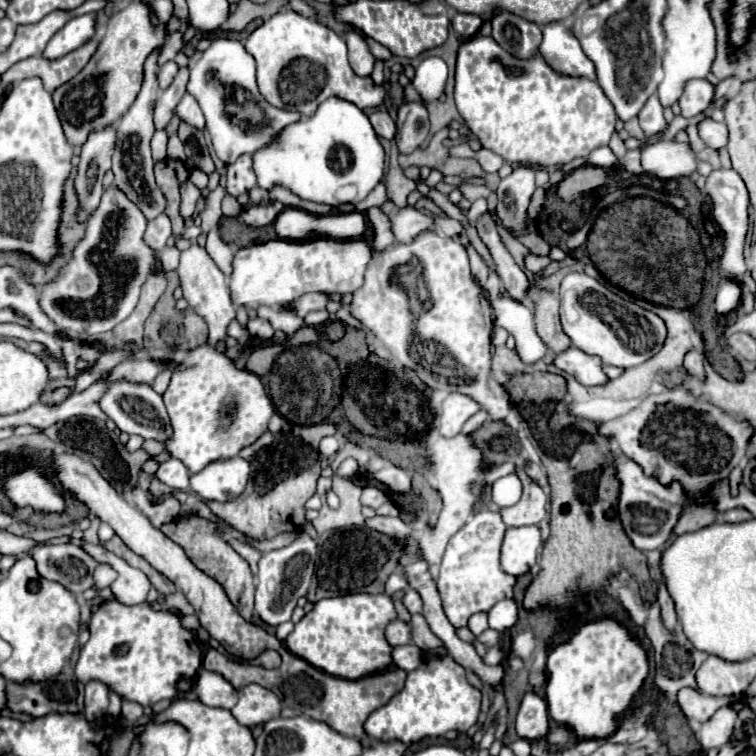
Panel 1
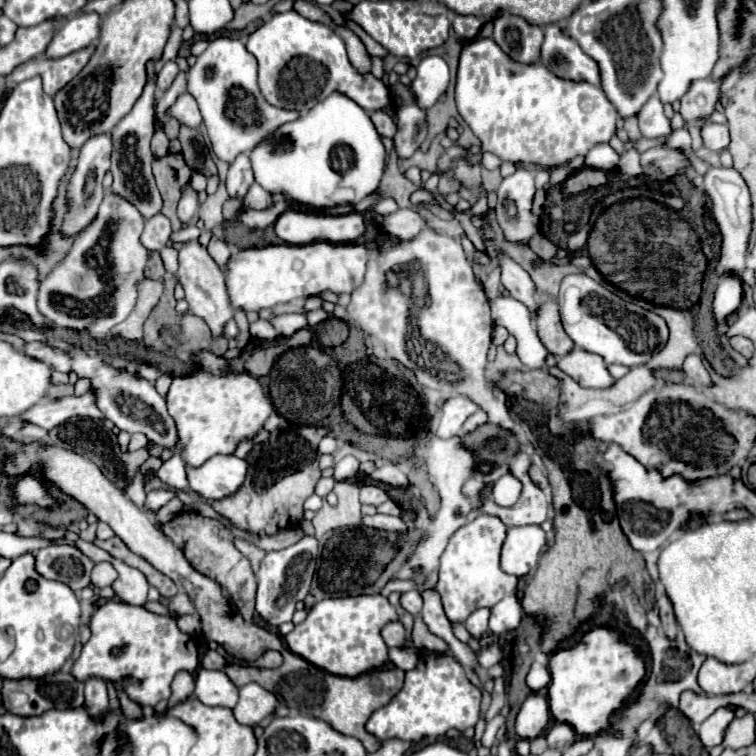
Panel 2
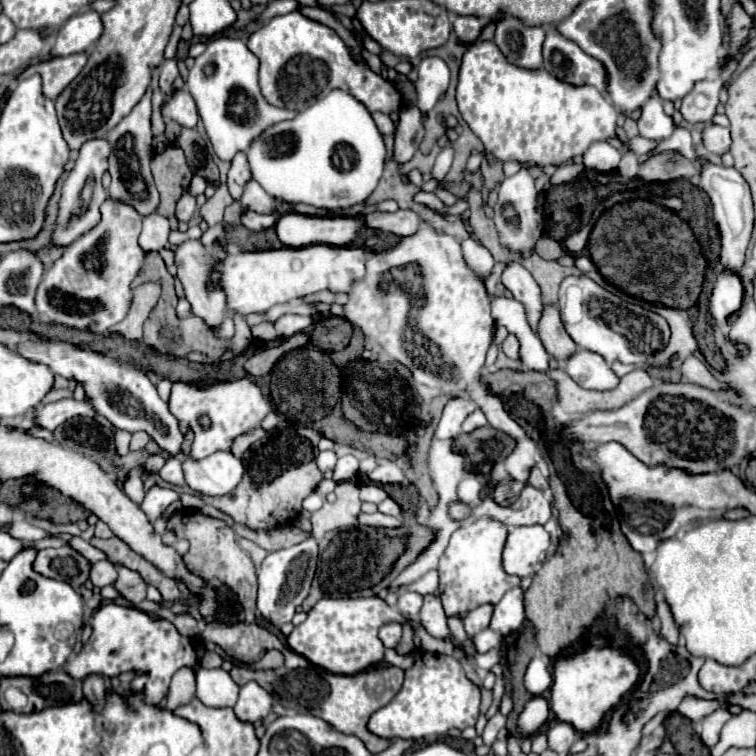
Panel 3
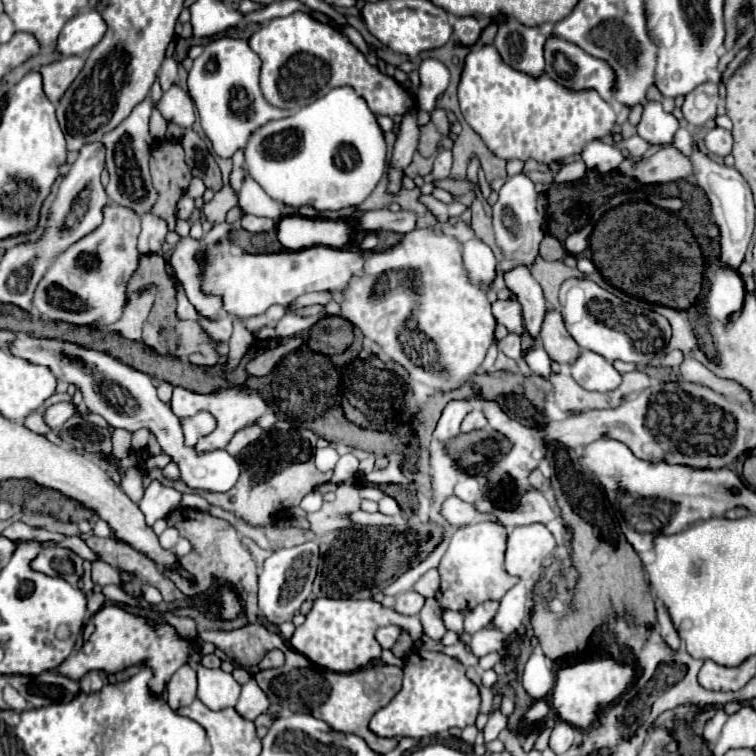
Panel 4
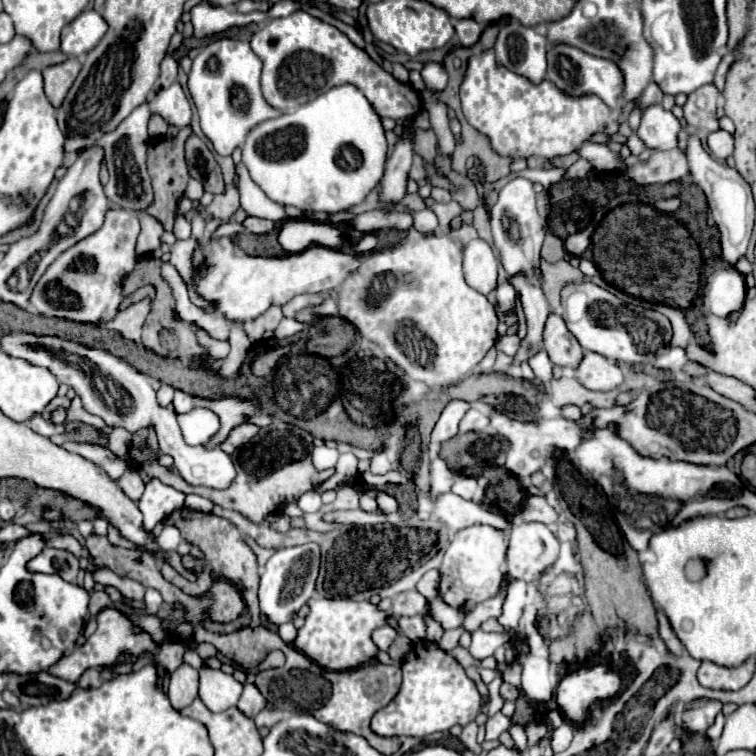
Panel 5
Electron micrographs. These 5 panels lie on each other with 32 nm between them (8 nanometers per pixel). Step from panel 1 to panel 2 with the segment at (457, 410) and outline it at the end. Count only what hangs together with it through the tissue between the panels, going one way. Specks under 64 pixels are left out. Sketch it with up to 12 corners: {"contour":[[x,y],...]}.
{"contour":[[452,396],[442,408],[436,436],[462,434],[464,420],[478,410],[466,396]]}

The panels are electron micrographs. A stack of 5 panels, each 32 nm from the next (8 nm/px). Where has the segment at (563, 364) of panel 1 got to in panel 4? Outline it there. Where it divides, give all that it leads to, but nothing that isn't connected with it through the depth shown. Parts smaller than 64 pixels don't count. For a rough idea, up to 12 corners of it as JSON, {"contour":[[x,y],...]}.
{"contour":[[590,350],[570,364],[574,380],[586,390],[618,388],[622,374]]}

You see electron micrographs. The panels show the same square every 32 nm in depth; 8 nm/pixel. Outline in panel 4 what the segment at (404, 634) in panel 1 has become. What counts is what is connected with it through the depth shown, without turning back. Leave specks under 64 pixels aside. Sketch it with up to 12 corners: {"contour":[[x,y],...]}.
{"contour":[[394,624],[378,628],[376,642],[384,650],[392,648],[400,628]]}

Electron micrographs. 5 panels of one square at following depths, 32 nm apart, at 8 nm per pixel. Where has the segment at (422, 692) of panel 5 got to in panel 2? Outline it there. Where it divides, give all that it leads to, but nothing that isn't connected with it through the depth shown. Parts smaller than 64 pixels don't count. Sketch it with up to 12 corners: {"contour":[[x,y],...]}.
{"contour":[[422,652],[366,730],[418,742],[464,732],[480,690],[448,654]]}

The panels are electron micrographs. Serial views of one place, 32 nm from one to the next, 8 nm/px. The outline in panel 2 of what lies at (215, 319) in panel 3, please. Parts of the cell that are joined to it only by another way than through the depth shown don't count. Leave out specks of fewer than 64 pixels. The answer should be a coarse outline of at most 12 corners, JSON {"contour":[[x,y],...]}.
{"contour":[[198,240],[178,250],[190,312],[212,336],[232,318],[222,270]]}

